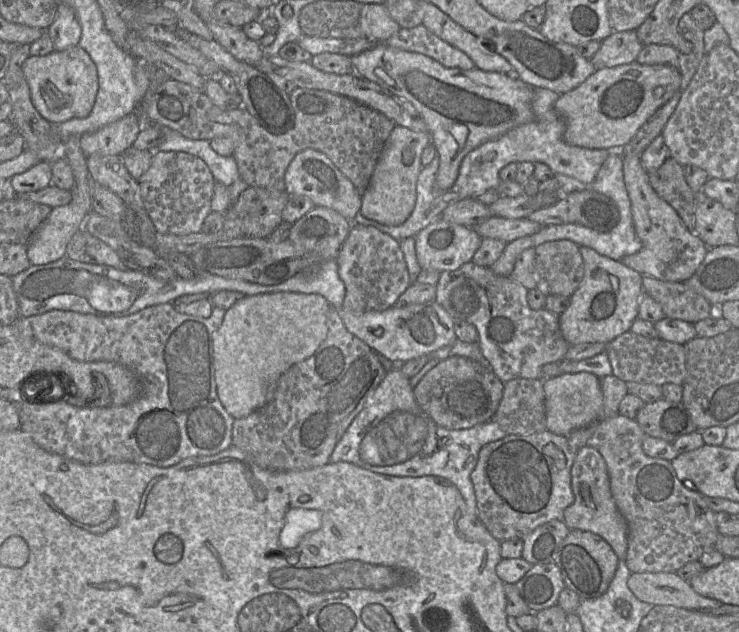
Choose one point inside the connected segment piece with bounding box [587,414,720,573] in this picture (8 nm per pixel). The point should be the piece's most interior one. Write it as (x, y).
(669, 524)

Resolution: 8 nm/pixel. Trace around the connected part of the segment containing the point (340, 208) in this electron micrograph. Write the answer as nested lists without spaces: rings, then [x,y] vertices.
[[[304,149],[295,155],[285,172],[284,183],[290,197],[308,197],[315,207],[332,209],[350,222],[360,210],[362,196],[354,185],[325,154],[315,149]]]

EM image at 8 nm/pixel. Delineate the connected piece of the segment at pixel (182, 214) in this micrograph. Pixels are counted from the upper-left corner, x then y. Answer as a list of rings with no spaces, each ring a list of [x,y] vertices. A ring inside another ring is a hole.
[[[155,152],[149,169],[137,180],[144,207],[157,232],[188,235],[201,232],[205,218],[211,213],[211,199],[215,179],[209,167],[200,158],[184,152]]]

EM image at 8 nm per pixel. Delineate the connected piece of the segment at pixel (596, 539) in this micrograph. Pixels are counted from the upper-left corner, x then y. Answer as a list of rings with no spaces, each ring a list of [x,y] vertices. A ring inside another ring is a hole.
[[[574,529],[561,543],[553,563],[559,567],[566,587],[576,592],[582,600],[598,598],[607,591],[619,559],[602,537],[589,531]]]

